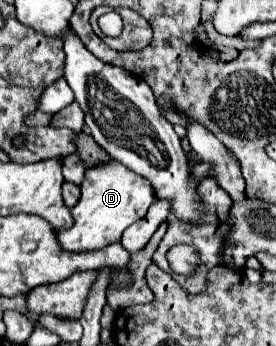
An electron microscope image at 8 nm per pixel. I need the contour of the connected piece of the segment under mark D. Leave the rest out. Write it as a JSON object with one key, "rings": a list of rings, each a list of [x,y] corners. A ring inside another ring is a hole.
{"rings":[[[118,161],[88,167],[80,189],[82,189],[82,195],[70,211],[72,219],[74,219],[72,227],[56,231],[60,249],[70,251],[70,253],[96,251],[96,249],[108,247],[110,243],[120,241],[124,229],[130,227],[132,223],[140,221],[154,201],[152,185],[144,177],[130,171],[128,167],[124,167]]]}

